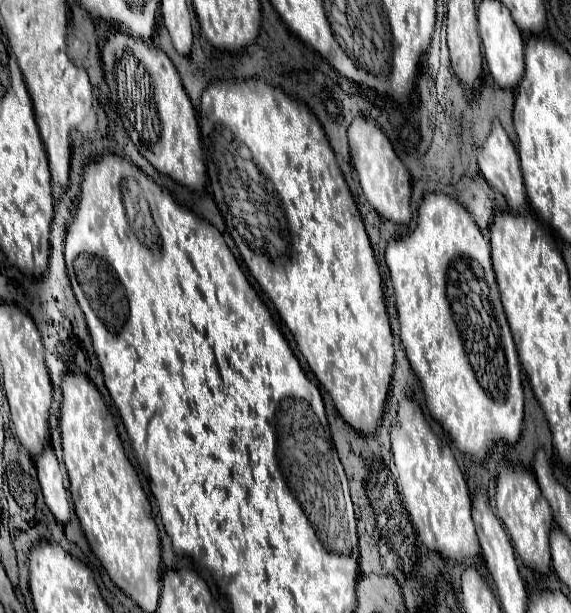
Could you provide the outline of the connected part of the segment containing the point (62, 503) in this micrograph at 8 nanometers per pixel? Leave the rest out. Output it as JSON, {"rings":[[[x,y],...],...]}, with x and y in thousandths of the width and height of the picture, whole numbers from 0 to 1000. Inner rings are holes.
{"rings":[[[82,724],[79,734],[61,747],[61,760],[65,760],[68,790],[72,790],[86,832],[93,835],[100,852],[114,855],[121,848],[124,829],[121,829],[121,816],[117,816],[117,799],[110,793],[103,754],[100,754],[100,744],[96,744],[89,724]]]}

